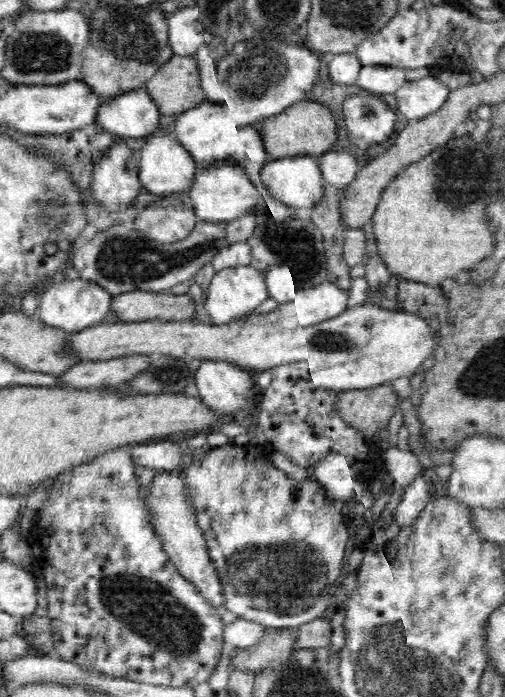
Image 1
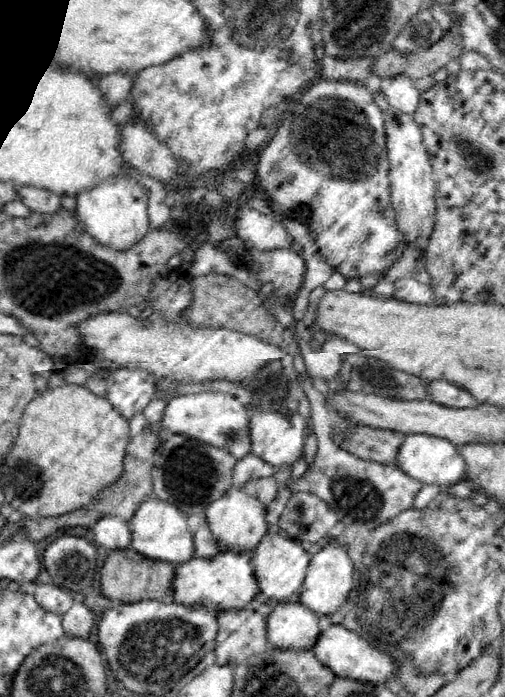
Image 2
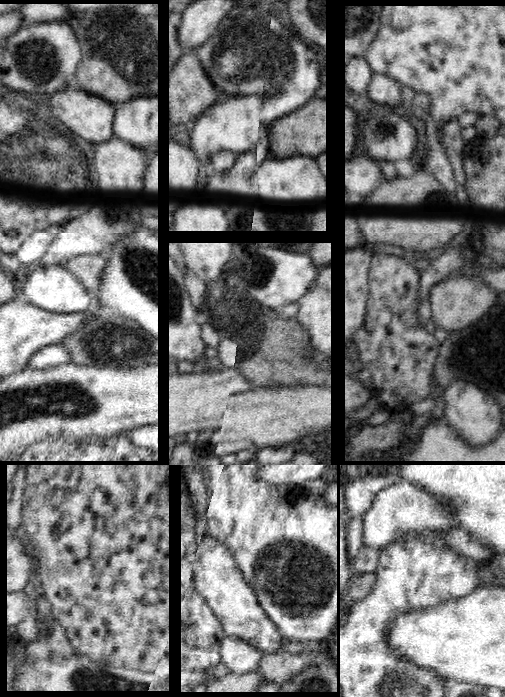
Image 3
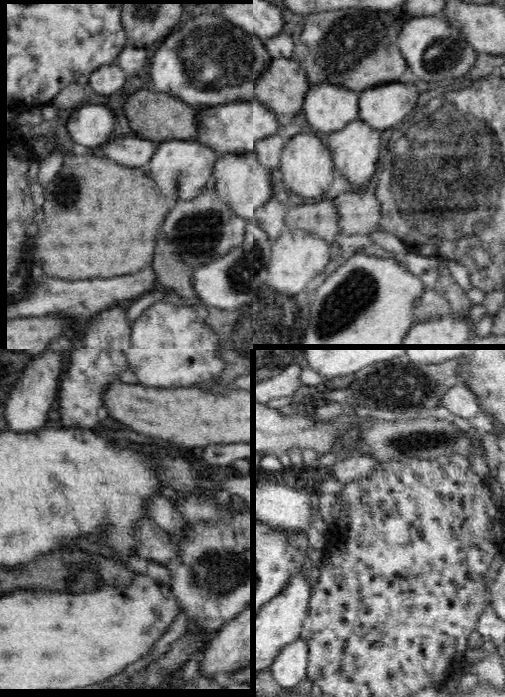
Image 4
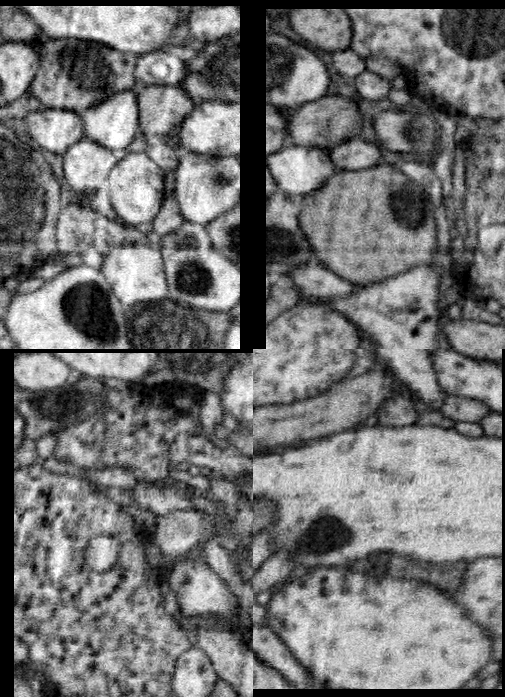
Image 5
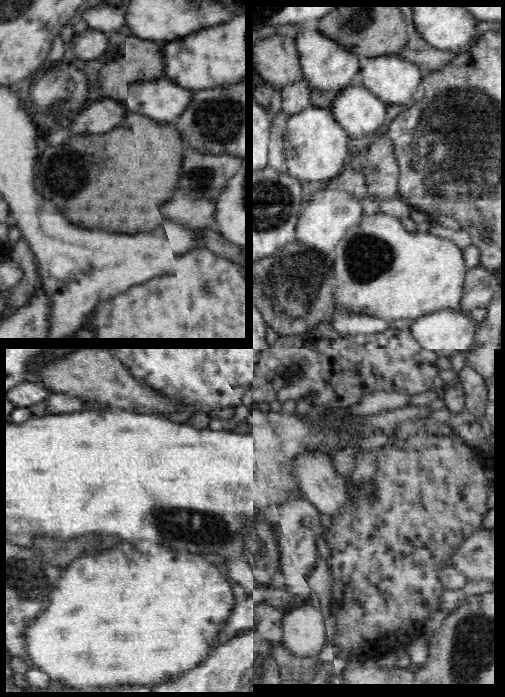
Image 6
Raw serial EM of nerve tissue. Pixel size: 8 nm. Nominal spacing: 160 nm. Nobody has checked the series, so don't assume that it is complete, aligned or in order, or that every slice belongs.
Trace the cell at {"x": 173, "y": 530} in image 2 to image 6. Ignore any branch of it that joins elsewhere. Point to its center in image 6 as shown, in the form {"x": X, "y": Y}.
{"x": 161, "y": 100}

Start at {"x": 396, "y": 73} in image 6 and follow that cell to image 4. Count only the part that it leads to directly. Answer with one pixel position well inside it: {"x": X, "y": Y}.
{"x": 384, "y": 107}

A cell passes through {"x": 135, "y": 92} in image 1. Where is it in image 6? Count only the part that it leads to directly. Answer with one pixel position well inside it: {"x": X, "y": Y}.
{"x": 328, "y": 66}

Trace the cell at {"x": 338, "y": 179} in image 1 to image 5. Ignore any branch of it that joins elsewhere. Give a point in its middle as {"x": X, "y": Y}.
{"x": 355, "y": 153}

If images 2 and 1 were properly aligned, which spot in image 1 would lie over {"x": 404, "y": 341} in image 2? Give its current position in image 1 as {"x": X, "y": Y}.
{"x": 149, "y": 403}

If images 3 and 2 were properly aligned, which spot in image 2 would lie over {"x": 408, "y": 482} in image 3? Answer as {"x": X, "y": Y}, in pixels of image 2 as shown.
{"x": 186, "y": 197}

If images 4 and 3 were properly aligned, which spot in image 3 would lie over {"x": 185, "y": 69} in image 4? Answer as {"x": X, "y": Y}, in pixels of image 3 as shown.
{"x": 293, "y": 70}

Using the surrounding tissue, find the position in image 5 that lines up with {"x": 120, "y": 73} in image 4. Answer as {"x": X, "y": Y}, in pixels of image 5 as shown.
{"x": 347, "y": 85}

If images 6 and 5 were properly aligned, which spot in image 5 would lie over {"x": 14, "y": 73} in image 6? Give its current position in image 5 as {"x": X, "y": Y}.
{"x": 460, "y": 108}

